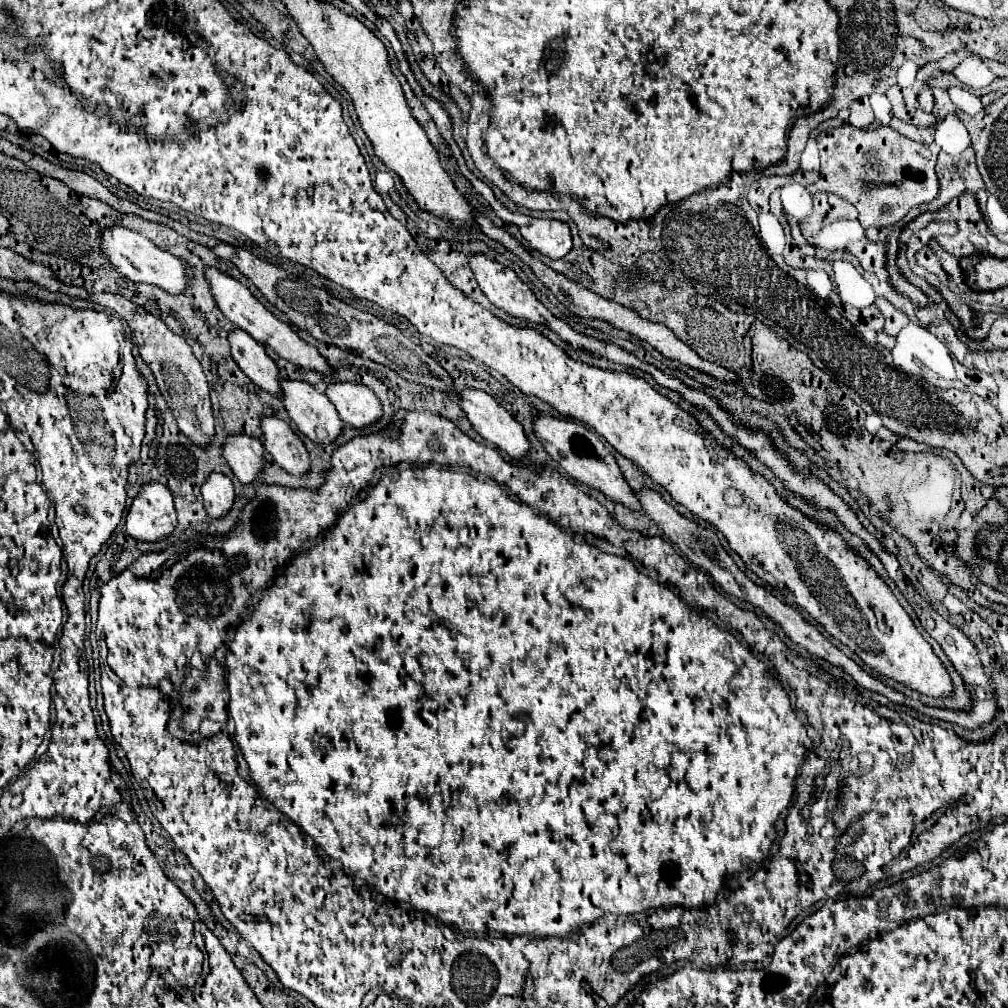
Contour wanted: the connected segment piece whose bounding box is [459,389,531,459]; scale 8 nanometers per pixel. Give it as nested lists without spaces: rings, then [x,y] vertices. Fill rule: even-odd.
[[[463,389],[459,405],[467,413],[473,429],[483,439],[487,439],[489,443],[493,443],[495,447],[499,447],[501,451],[505,451],[507,455],[511,455],[513,459],[523,459],[529,453],[531,443],[529,443],[529,439],[527,439],[527,435],[523,431],[523,425],[501,403],[497,403],[491,395],[487,395],[485,391],[477,391],[477,389]]]

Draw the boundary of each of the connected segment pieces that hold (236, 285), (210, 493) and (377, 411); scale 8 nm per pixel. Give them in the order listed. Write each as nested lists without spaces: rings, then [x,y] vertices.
[[[209,267],[209,269],[207,269],[207,279],[209,279],[209,283],[211,283],[211,293],[213,293],[213,297],[215,297],[217,305],[219,305],[219,309],[221,309],[223,315],[225,315],[227,319],[231,319],[231,323],[235,323],[239,329],[247,331],[247,333],[249,333],[253,339],[257,339],[259,343],[273,347],[273,351],[275,351],[279,357],[285,357],[287,361],[291,361],[291,363],[295,363],[295,365],[301,365],[301,367],[305,367],[305,369],[311,369],[311,371],[315,371],[315,373],[319,373],[319,375],[333,375],[333,373],[335,373],[335,369],[327,363],[325,357],[319,355],[319,351],[317,351],[313,345],[309,345],[307,341],[303,341],[303,339],[297,335],[297,331],[295,331],[293,327],[289,327],[287,323],[283,323],[281,319],[277,319],[257,297],[253,297],[253,293],[251,293],[243,283],[239,283],[237,279],[233,279],[233,277],[221,273],[221,271],[215,269],[215,267]]]
[[[213,473],[205,481],[201,495],[203,495],[203,501],[205,501],[205,511],[211,519],[225,517],[235,503],[233,483],[227,475],[221,475],[221,473]]]
[[[331,383],[325,389],[325,395],[335,403],[339,417],[355,427],[367,427],[377,423],[383,417],[383,405],[377,395],[359,383]]]

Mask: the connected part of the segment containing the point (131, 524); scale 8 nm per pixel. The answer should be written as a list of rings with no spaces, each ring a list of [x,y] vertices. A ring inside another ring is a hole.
[[[143,485],[127,513],[127,533],[137,541],[163,541],[175,529],[173,495],[165,485]]]

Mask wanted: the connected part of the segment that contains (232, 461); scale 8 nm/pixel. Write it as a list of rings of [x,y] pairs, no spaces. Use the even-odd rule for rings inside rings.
[[[247,435],[229,437],[223,445],[223,457],[243,485],[251,485],[267,463],[263,443]]]

